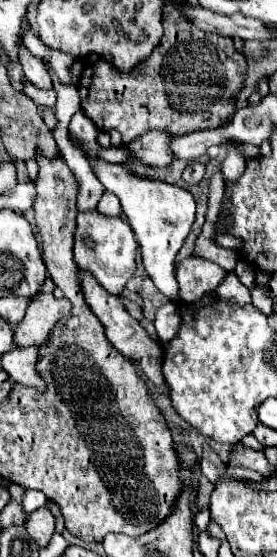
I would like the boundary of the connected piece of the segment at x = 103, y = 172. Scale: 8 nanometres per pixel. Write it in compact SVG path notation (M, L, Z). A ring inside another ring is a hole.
M90 160L94 174L104 184L106 190L114 192L120 198L122 212L126 214L138 246L142 254L142 268L146 270L148 278L154 282L154 286L168 296L170 300L176 300L176 276L174 276L174 258L182 248L182 242L186 240L196 214L196 202L194 196L188 190L182 190L172 184L154 182L154 180L142 180L130 174L120 164L106 164L100 160Z

